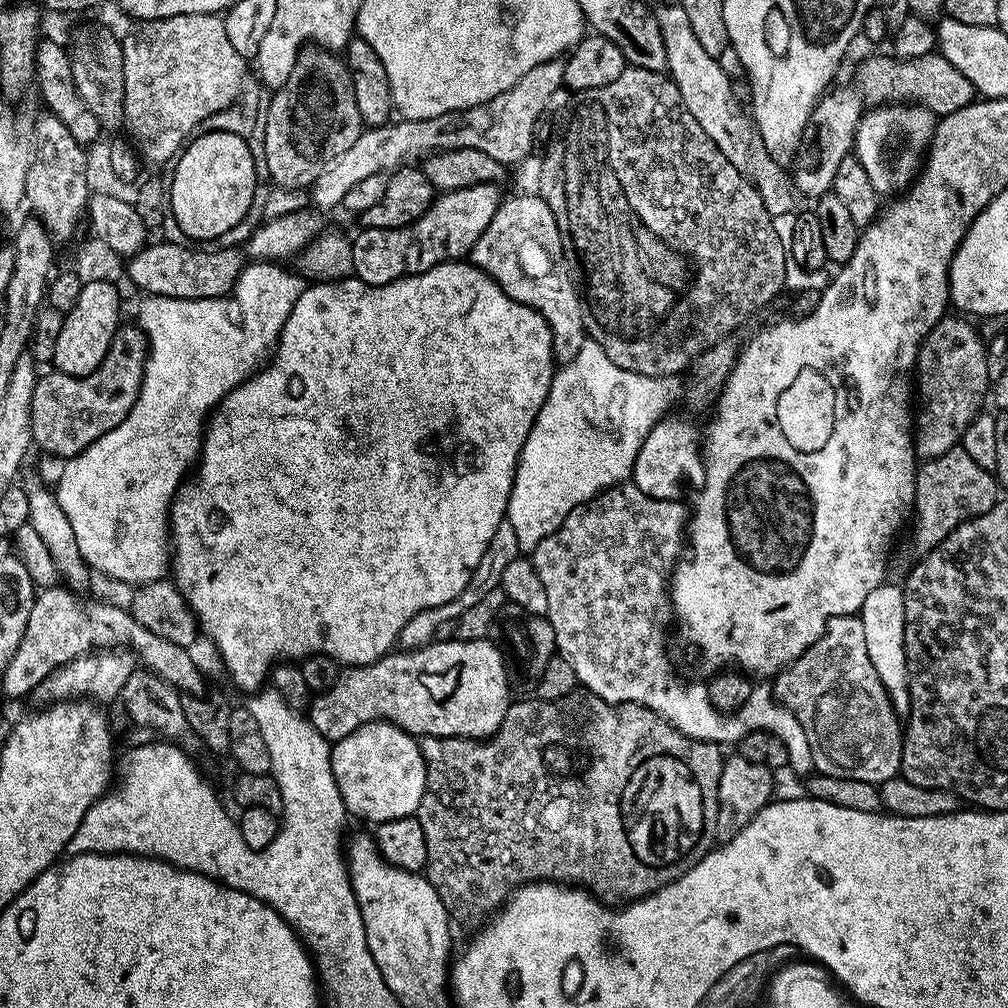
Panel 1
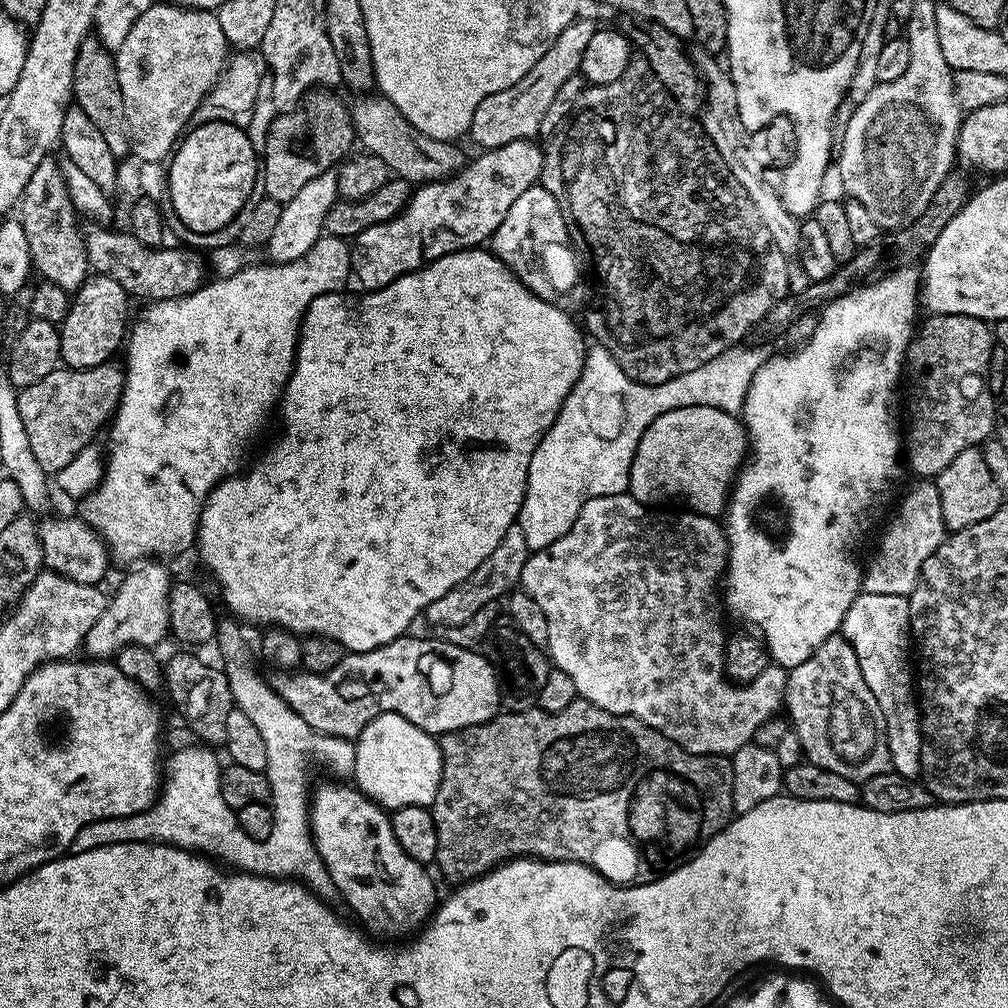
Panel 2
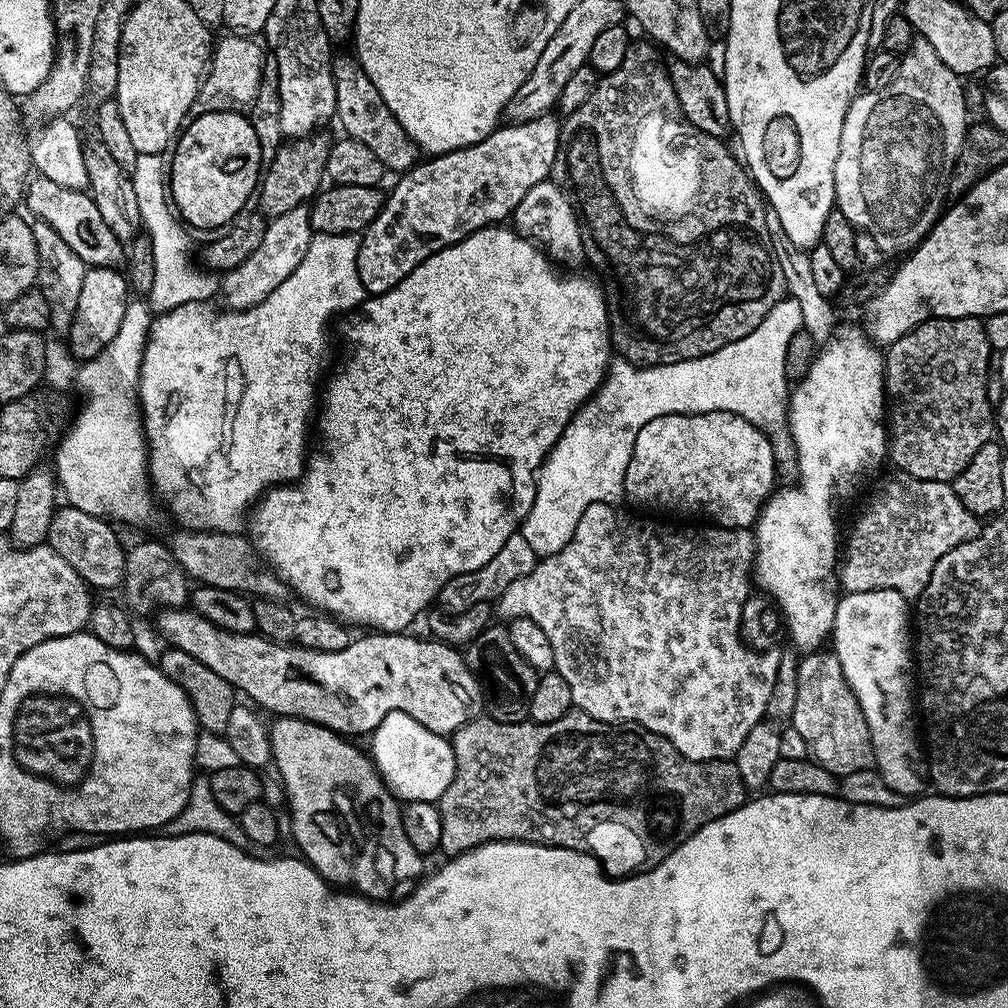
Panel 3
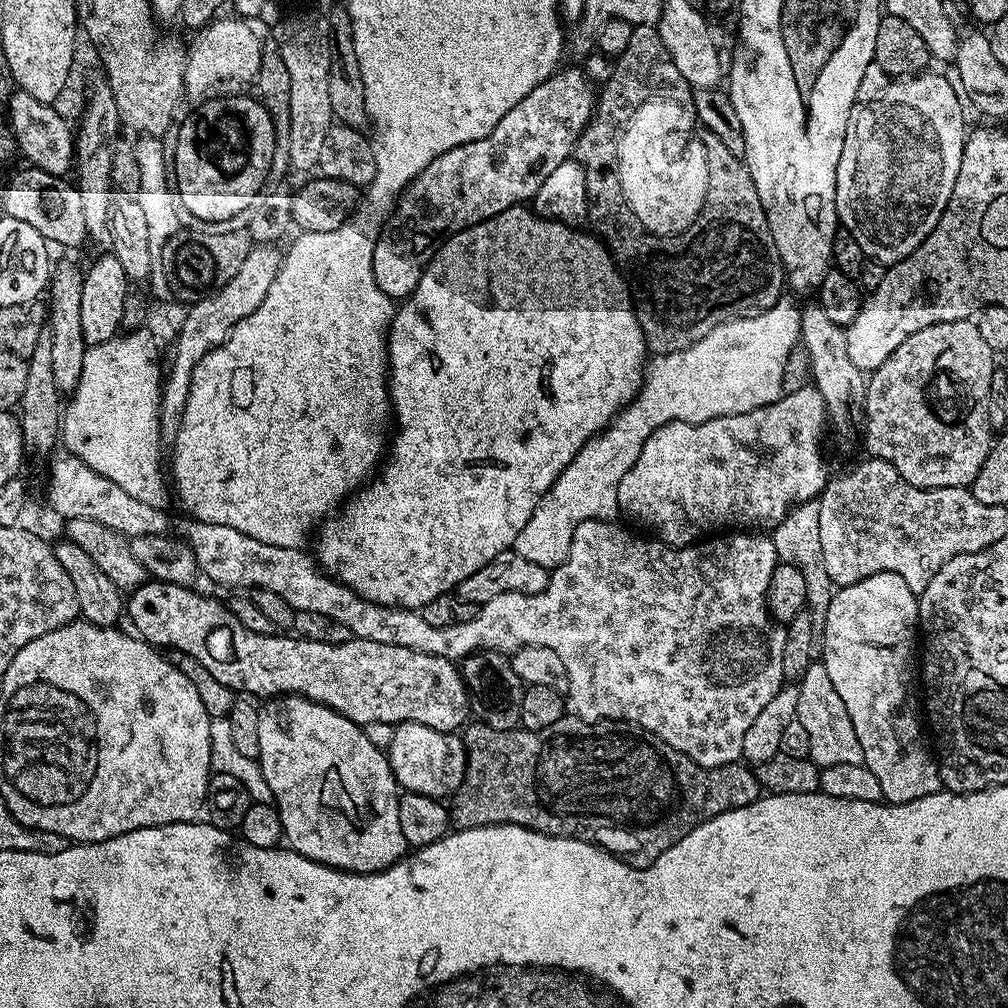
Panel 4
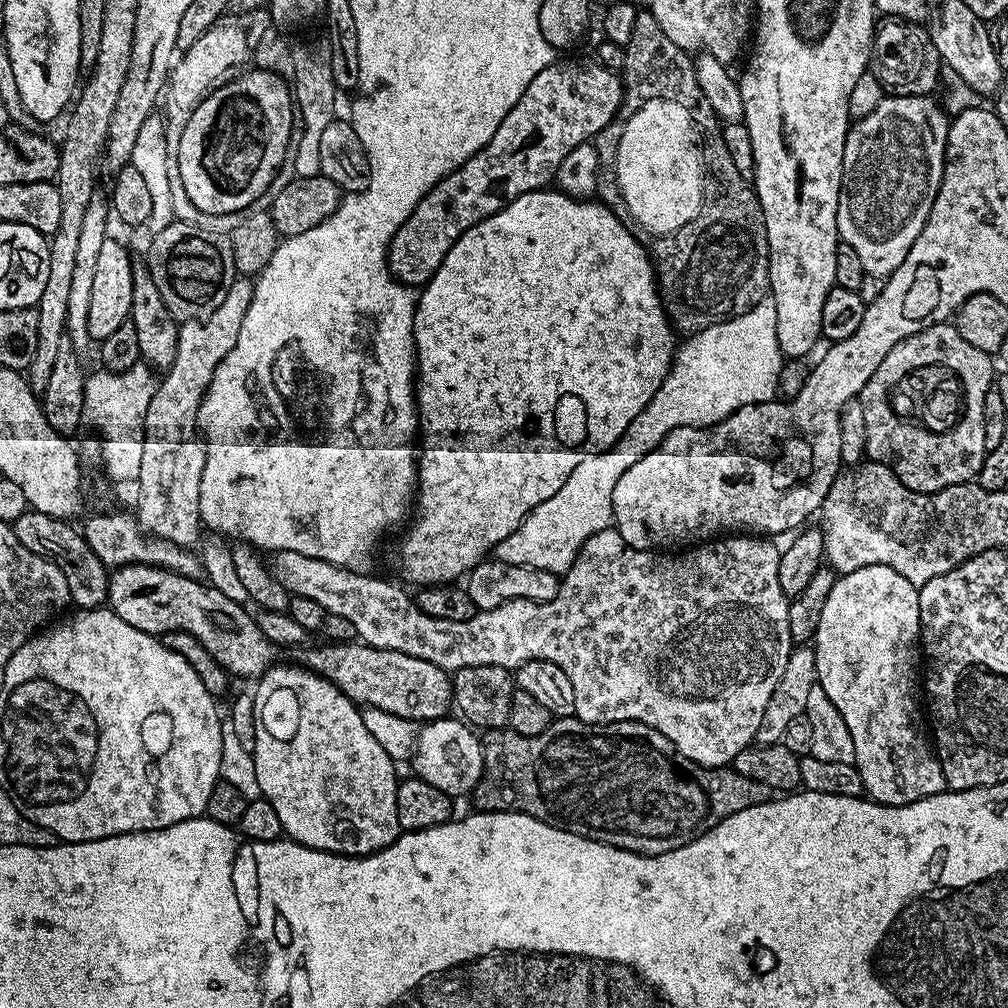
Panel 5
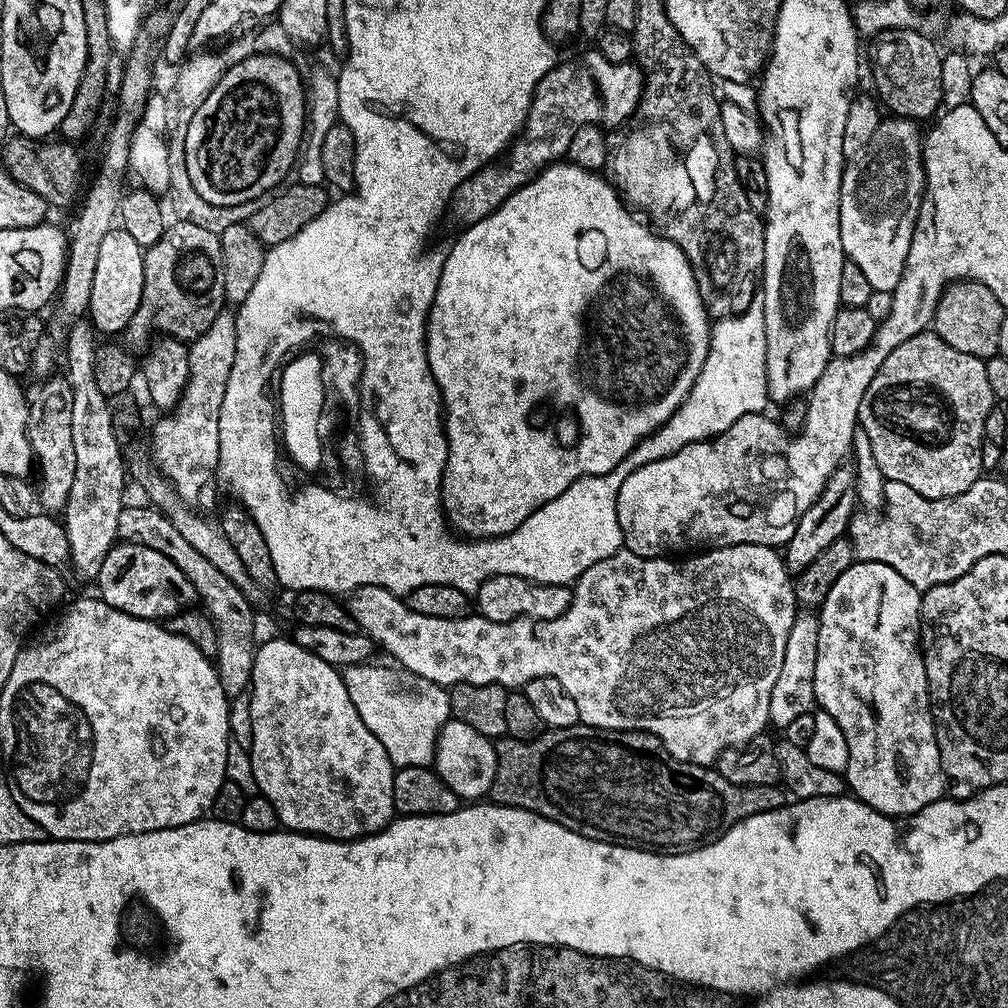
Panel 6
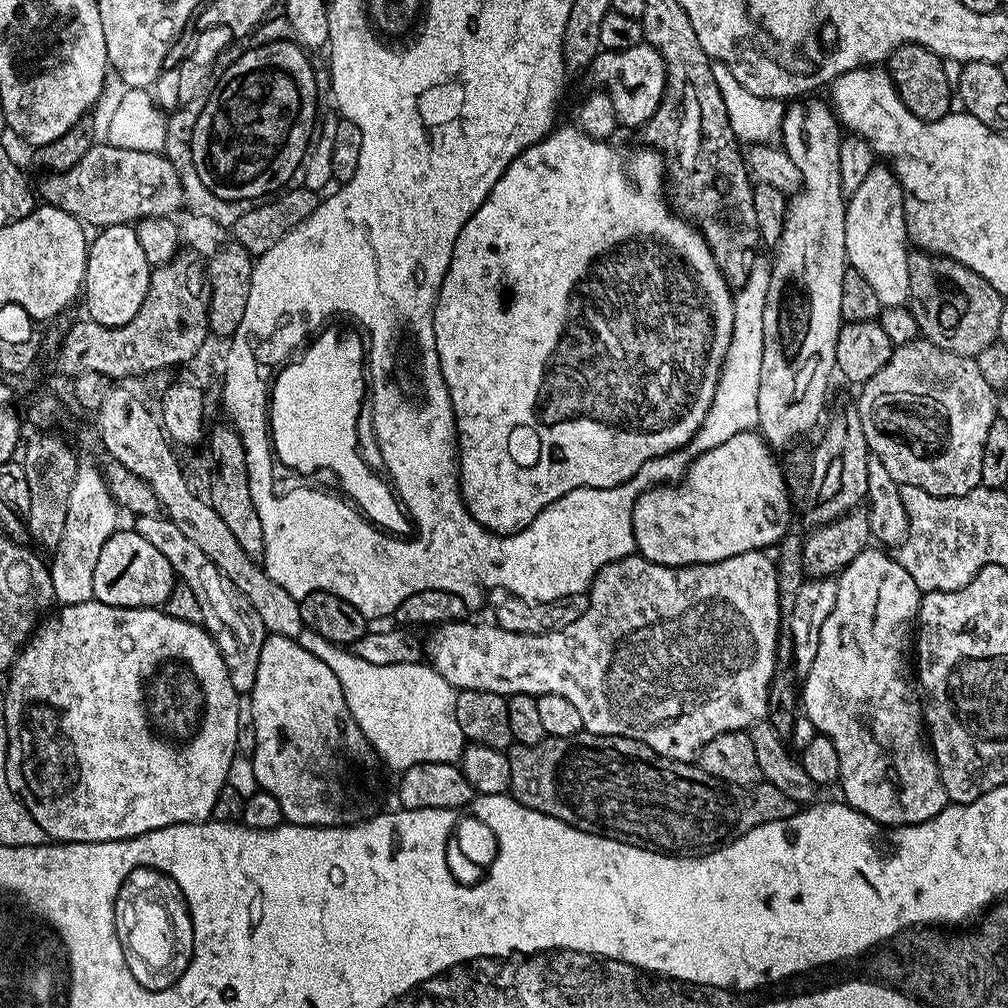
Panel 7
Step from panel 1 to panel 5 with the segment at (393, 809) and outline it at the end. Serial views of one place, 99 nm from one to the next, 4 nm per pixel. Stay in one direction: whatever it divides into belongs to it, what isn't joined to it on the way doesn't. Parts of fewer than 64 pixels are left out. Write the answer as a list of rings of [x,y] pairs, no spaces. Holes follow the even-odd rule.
[[[463,719],[429,720],[417,731],[416,746],[410,757],[415,775],[438,786],[447,796],[459,798],[473,791],[484,773],[484,745],[481,737]]]

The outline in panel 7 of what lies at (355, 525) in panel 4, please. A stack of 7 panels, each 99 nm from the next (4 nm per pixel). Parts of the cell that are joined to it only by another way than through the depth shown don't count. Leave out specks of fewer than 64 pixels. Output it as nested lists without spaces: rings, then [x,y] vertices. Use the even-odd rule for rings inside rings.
[[[579,127],[560,128],[548,133],[544,139],[536,144],[524,149],[515,160],[510,162],[510,166],[494,182],[494,190],[482,202],[480,209],[470,217],[466,226],[456,239],[454,254],[450,258],[450,266],[446,270],[446,278],[442,282],[440,292],[436,296],[436,309],[434,310],[434,342],[438,350],[440,359],[440,369],[442,378],[448,387],[450,402],[454,406],[456,415],[456,434],[458,437],[458,463],[460,466],[460,497],[464,500],[464,505],[470,510],[470,514],[477,520],[483,528],[489,532],[497,532],[499,536],[510,536],[514,532],[521,532],[546,506],[550,506],[562,494],[570,494],[570,490],[579,488],[613,488],[638,474],[638,470],[648,460],[653,460],[655,456],[665,456],[671,452],[677,452],[690,443],[696,436],[696,432],[704,424],[706,414],[712,405],[712,394],[716,390],[716,380],[720,376],[720,371],[726,358],[726,350],[730,346],[730,338],[734,330],[734,299],[733,289],[730,287],[724,275],[721,274],[719,266],[714,262],[714,254],[710,254],[710,246],[704,241],[704,235],[700,233],[685,217],[677,214],[670,207],[666,199],[666,165],[663,156],[659,152],[644,146],[641,152],[636,152],[628,160],[628,172],[624,169],[624,156],[613,145],[606,140],[595,140],[590,138],[585,132],[580,131]]]

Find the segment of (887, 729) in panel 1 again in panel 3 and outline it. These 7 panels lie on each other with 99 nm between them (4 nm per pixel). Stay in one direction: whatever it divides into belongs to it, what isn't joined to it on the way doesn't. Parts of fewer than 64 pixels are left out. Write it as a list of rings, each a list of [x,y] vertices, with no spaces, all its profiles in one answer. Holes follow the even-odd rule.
[[[817,650],[807,653],[798,664],[798,702],[790,725],[802,734],[808,755],[816,763],[838,778],[858,770],[872,768],[874,750],[866,718],[842,674],[842,666],[835,652]],[[825,651],[825,652],[824,652]]]

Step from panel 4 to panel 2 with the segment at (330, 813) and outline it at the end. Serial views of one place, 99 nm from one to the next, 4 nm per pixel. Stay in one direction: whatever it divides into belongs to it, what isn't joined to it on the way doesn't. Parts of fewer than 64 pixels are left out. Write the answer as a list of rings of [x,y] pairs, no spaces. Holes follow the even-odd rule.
[[[324,784],[311,793],[310,823],[312,840],[330,874],[333,889],[338,896],[340,892],[369,933],[404,938],[431,917],[438,904],[436,884],[428,877],[429,869],[414,862],[398,846],[391,815],[379,804],[355,787]]]

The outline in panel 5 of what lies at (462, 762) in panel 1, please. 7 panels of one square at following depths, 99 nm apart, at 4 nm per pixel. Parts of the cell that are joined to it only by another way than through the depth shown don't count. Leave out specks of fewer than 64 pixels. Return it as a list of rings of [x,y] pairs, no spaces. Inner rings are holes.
[[[571,715],[553,719],[552,724],[546,730],[542,730],[542,734],[534,734],[533,736],[523,736],[509,727],[489,728],[483,733],[482,743],[484,745],[484,773],[474,789],[475,807],[479,811],[521,812],[530,818],[538,818],[555,828],[567,828],[569,832],[579,836],[589,836],[591,840],[597,840],[627,852],[638,852],[642,856],[657,856],[663,852],[674,850],[683,844],[689,844],[697,836],[709,832],[718,822],[730,818],[730,814],[738,814],[738,810],[746,810],[750,806],[762,806],[767,800],[773,799],[774,796],[770,786],[762,786],[762,782],[742,778],[742,774],[735,772],[731,766],[707,768],[690,758],[686,758],[665,736],[658,734],[658,730],[633,720],[614,722],[613,724],[587,724],[577,720],[575,715]]]

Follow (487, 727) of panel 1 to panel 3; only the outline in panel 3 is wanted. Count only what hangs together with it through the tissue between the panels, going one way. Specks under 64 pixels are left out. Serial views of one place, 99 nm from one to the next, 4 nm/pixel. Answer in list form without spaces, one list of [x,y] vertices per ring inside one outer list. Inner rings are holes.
[[[164,610],[160,615],[160,632],[168,639],[167,643],[173,648],[181,648],[186,650],[186,654],[190,654],[194,658],[198,658],[198,662],[202,662],[202,666],[210,666],[210,670],[214,670],[214,674],[218,674],[218,678],[224,678],[226,682],[237,693],[249,696],[247,699],[251,701],[257,709],[265,708],[268,712],[277,712],[275,715],[280,718],[295,718],[297,720],[309,720],[315,724],[321,724],[324,728],[329,728],[331,732],[343,734],[348,738],[356,738],[352,736],[360,736],[375,732],[376,728],[382,722],[382,718],[386,718],[386,714],[391,712],[401,712],[402,714],[410,714],[410,718],[414,718],[414,722],[422,722],[422,726],[426,726],[426,730],[434,730],[440,736],[448,736],[453,732],[457,732],[460,727],[468,720],[475,720],[482,712],[482,693],[480,690],[480,681],[477,673],[471,672],[468,669],[467,659],[463,655],[460,656],[455,647],[451,644],[442,644],[435,638],[427,638],[428,640],[419,640],[416,636],[408,636],[412,634],[401,634],[399,632],[386,632],[383,634],[364,634],[364,637],[353,639],[350,646],[346,646],[346,650],[338,650],[338,654],[326,654],[318,650],[306,650],[299,646],[285,646],[283,644],[275,644],[272,640],[266,640],[259,634],[245,634],[242,632],[228,632],[225,628],[216,628],[210,621],[202,618],[195,610]]]

